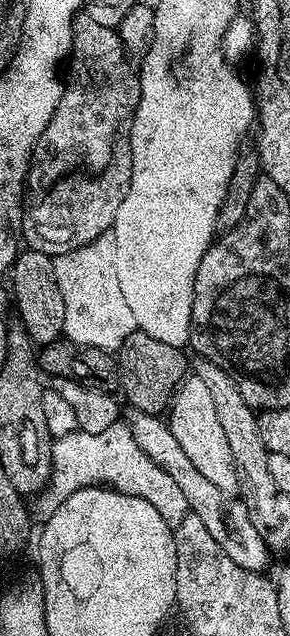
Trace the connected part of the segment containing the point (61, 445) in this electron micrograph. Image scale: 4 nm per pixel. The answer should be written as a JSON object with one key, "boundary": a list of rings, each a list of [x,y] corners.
{"boundary":[[[124,421],[111,424],[111,428],[103,432],[92,434],[77,430],[74,434],[56,439],[53,443],[53,465],[55,469],[40,499],[46,515],[53,514],[57,505],[67,500],[67,496],[71,496],[71,492],[80,486],[94,484],[104,484],[114,490],[122,490],[124,494],[147,500],[147,504],[155,507],[155,512],[159,512],[159,516],[163,516],[163,520],[167,520],[167,524],[174,528],[191,512],[178,485],[139,448],[131,428]]]}

